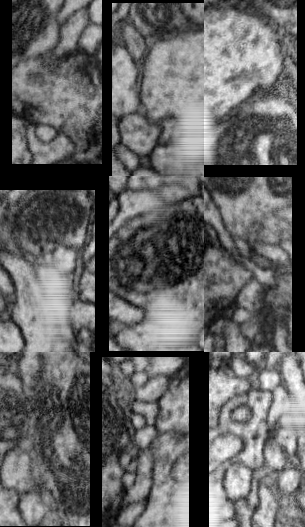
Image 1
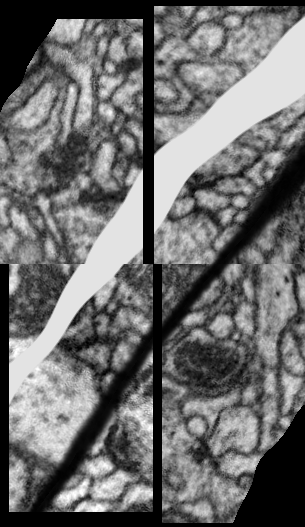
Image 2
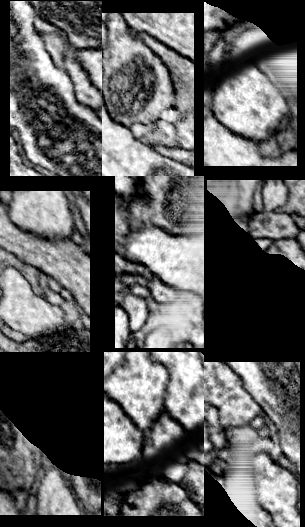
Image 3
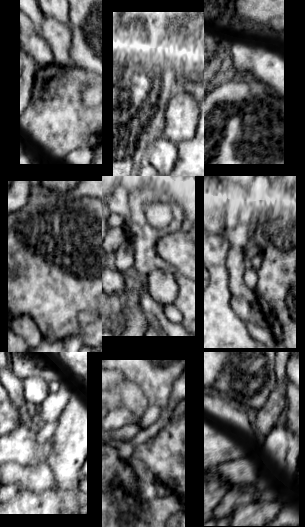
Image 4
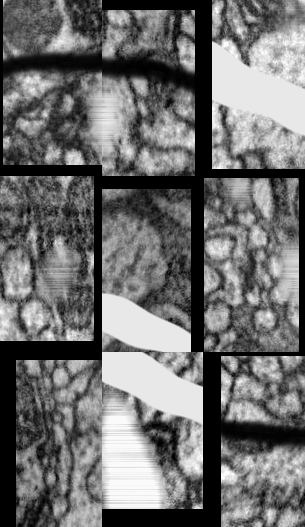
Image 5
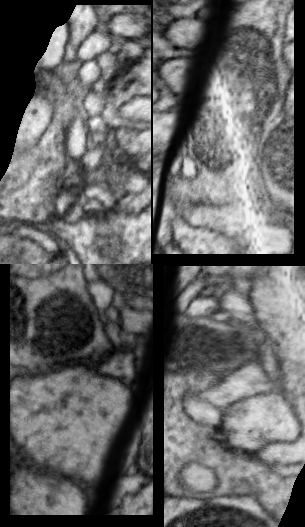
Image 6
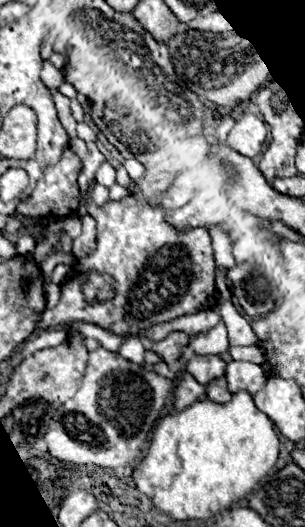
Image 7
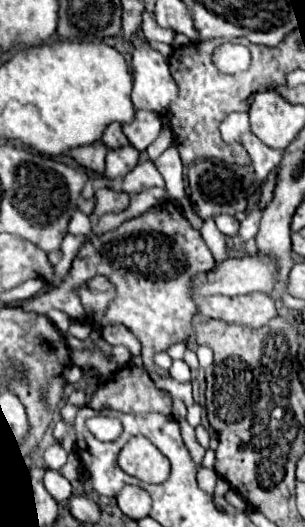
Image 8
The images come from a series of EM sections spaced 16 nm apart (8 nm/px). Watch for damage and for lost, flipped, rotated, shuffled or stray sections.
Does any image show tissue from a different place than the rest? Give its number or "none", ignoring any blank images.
3

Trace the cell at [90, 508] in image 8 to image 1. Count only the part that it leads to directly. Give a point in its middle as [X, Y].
[289, 481]

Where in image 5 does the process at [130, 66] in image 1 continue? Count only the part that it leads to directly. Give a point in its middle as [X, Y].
[197, 439]

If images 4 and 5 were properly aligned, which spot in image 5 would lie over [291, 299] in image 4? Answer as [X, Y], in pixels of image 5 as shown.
[88, 303]

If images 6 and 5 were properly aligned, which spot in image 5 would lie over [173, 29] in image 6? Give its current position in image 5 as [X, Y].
[227, 318]

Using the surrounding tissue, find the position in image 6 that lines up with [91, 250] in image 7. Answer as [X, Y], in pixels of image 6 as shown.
[132, 215]

